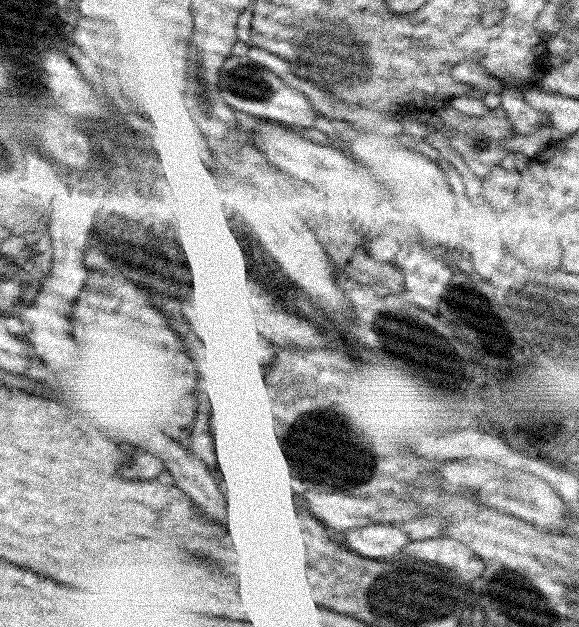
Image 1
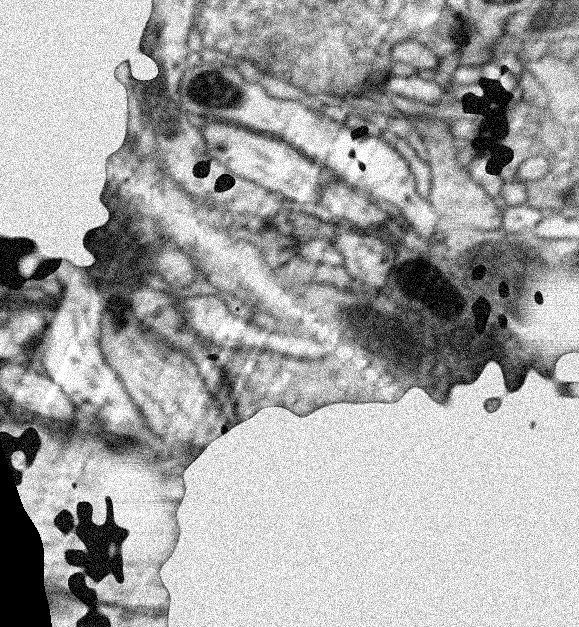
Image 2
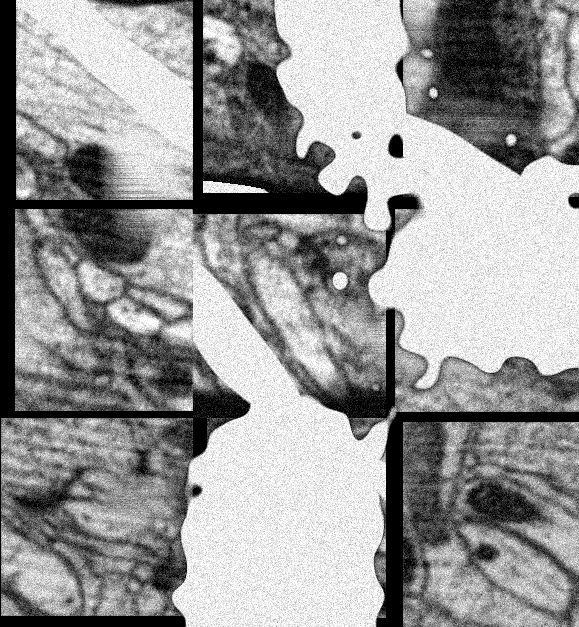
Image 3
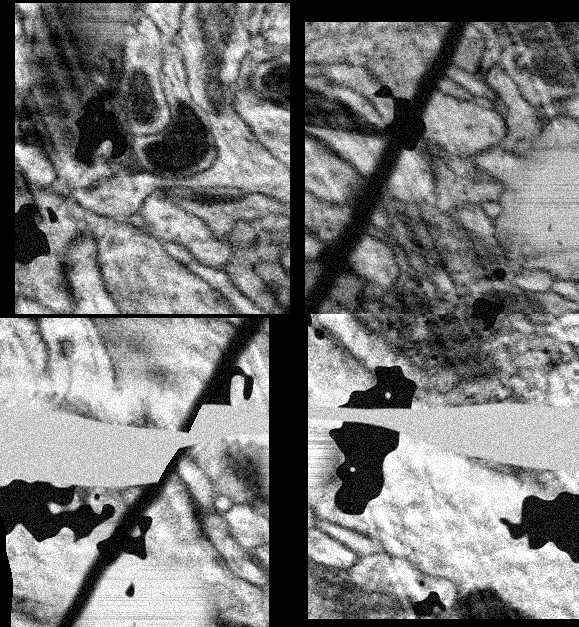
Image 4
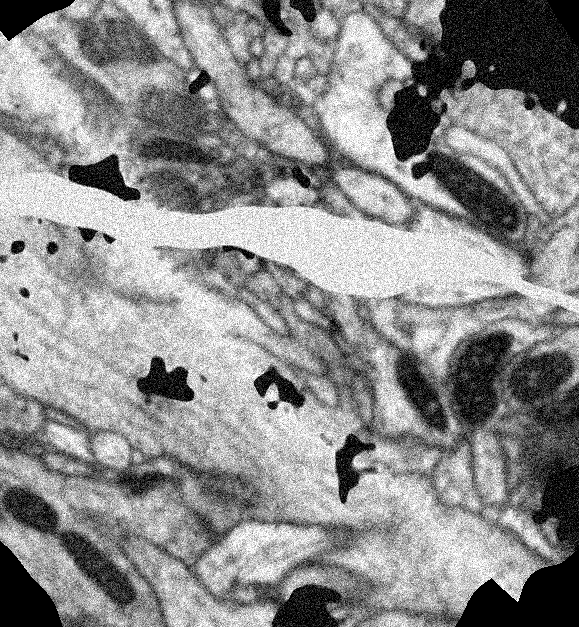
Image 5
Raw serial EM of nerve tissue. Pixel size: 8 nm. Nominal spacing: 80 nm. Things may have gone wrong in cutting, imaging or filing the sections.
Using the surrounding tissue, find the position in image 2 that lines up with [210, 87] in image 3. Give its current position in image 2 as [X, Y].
[367, 300]

